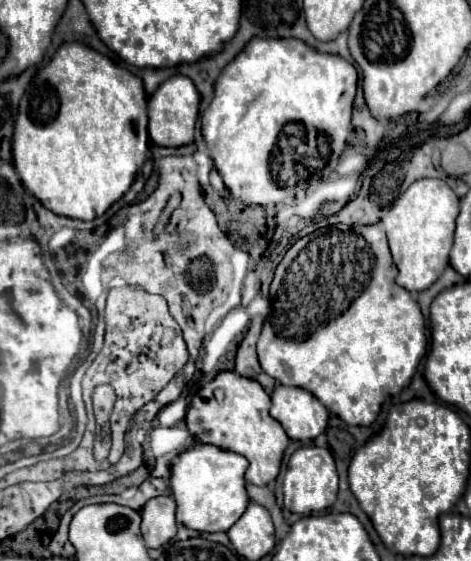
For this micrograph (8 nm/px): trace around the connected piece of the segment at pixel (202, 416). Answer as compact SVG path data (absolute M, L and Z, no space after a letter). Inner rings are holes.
M234 371L218 373L210 383L198 389L192 397L186 411L186 427L190 433L208 445L216 445L224 451L234 451L244 455L250 465L246 469L246 481L254 485L268 485L280 473L280 463L284 449L290 443L286 431L270 417L270 397L254 379L244 379ZM216 391L222 393L222 399L216 397Z

